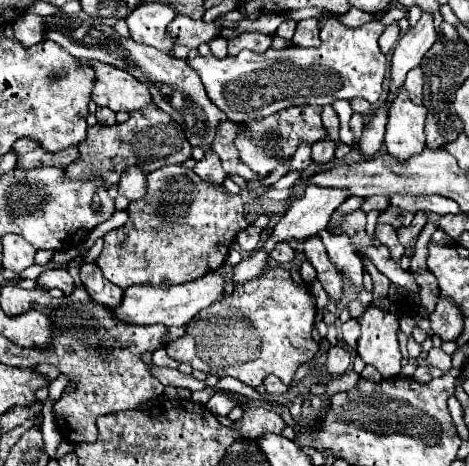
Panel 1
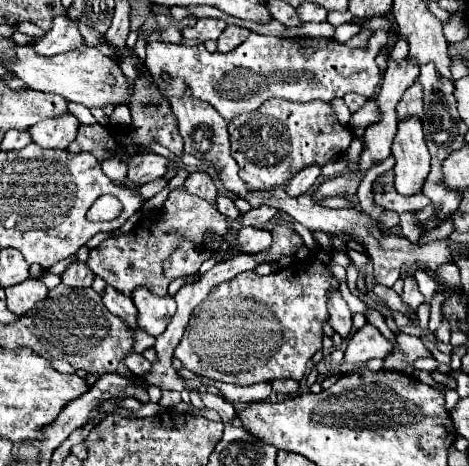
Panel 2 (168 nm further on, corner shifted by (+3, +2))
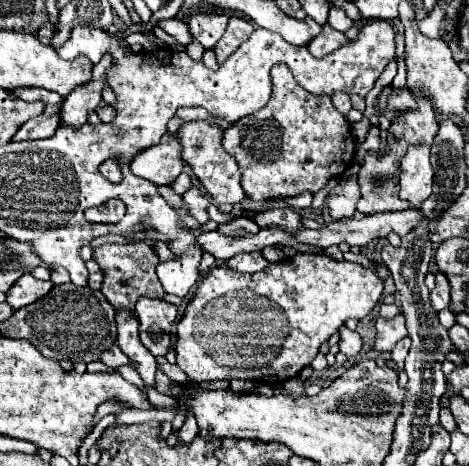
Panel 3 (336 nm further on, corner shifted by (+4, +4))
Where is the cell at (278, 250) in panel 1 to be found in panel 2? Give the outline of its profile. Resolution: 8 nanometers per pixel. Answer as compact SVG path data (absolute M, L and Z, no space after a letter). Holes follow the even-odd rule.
M241 227L237 231L235 249L239 253L259 253L271 247L271 233L255 227Z

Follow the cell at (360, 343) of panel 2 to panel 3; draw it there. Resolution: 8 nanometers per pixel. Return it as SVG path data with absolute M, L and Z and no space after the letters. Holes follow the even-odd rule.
M398 315L394 319L382 319L378 317L376 321L376 339L374 339L374 345L372 349L378 351L378 353L390 353L394 349L394 345L406 337L406 325L404 325L404 317Z

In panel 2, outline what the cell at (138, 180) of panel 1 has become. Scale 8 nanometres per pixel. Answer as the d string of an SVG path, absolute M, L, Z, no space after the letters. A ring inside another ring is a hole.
M137 153L129 159L129 179L135 183L149 183L155 179L161 179L167 173L169 161L157 153Z

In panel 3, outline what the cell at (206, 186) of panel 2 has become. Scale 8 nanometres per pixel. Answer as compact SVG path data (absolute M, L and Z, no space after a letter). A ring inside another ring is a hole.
M194 183L184 195L182 195L182 199L184 199L184 203L188 205L188 209L190 209L190 215L198 221L198 223L206 223L210 217L208 217L208 211L206 211L206 207L212 203L210 201L210 197L208 195L204 195L202 193L202 189Z

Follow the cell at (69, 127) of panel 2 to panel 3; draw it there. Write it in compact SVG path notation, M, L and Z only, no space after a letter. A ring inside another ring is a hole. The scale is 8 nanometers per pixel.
M104 55L100 63L92 67L94 79L82 87L76 87L60 107L60 125L78 129L88 121L88 115L96 111L102 101L102 89L108 85L108 71L112 69L112 57Z

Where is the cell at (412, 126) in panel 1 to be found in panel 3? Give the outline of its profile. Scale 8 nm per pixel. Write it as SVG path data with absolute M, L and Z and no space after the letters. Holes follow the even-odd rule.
M410 145L400 161L400 197L408 199L412 207L420 207L424 199L432 195L432 167L430 167L430 147Z

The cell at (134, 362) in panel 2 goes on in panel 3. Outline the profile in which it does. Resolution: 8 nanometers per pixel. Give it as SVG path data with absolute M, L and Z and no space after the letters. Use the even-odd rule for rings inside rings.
M112 345L108 351L104 351L104 353L100 355L100 361L102 361L106 367L110 367L110 369L118 369L118 367L122 367L122 365L130 365L130 367L136 369L136 363L130 361L130 357L124 355L124 353L118 349L118 345Z

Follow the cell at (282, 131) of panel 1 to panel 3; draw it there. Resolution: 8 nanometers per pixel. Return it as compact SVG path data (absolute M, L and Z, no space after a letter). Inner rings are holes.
M286 65L272 67L274 91L264 109L232 123L224 131L222 145L238 161L242 187L248 197L272 199L278 195L294 197L304 191L316 193L332 177L342 175L356 153L350 123L332 105L330 97L304 91Z

